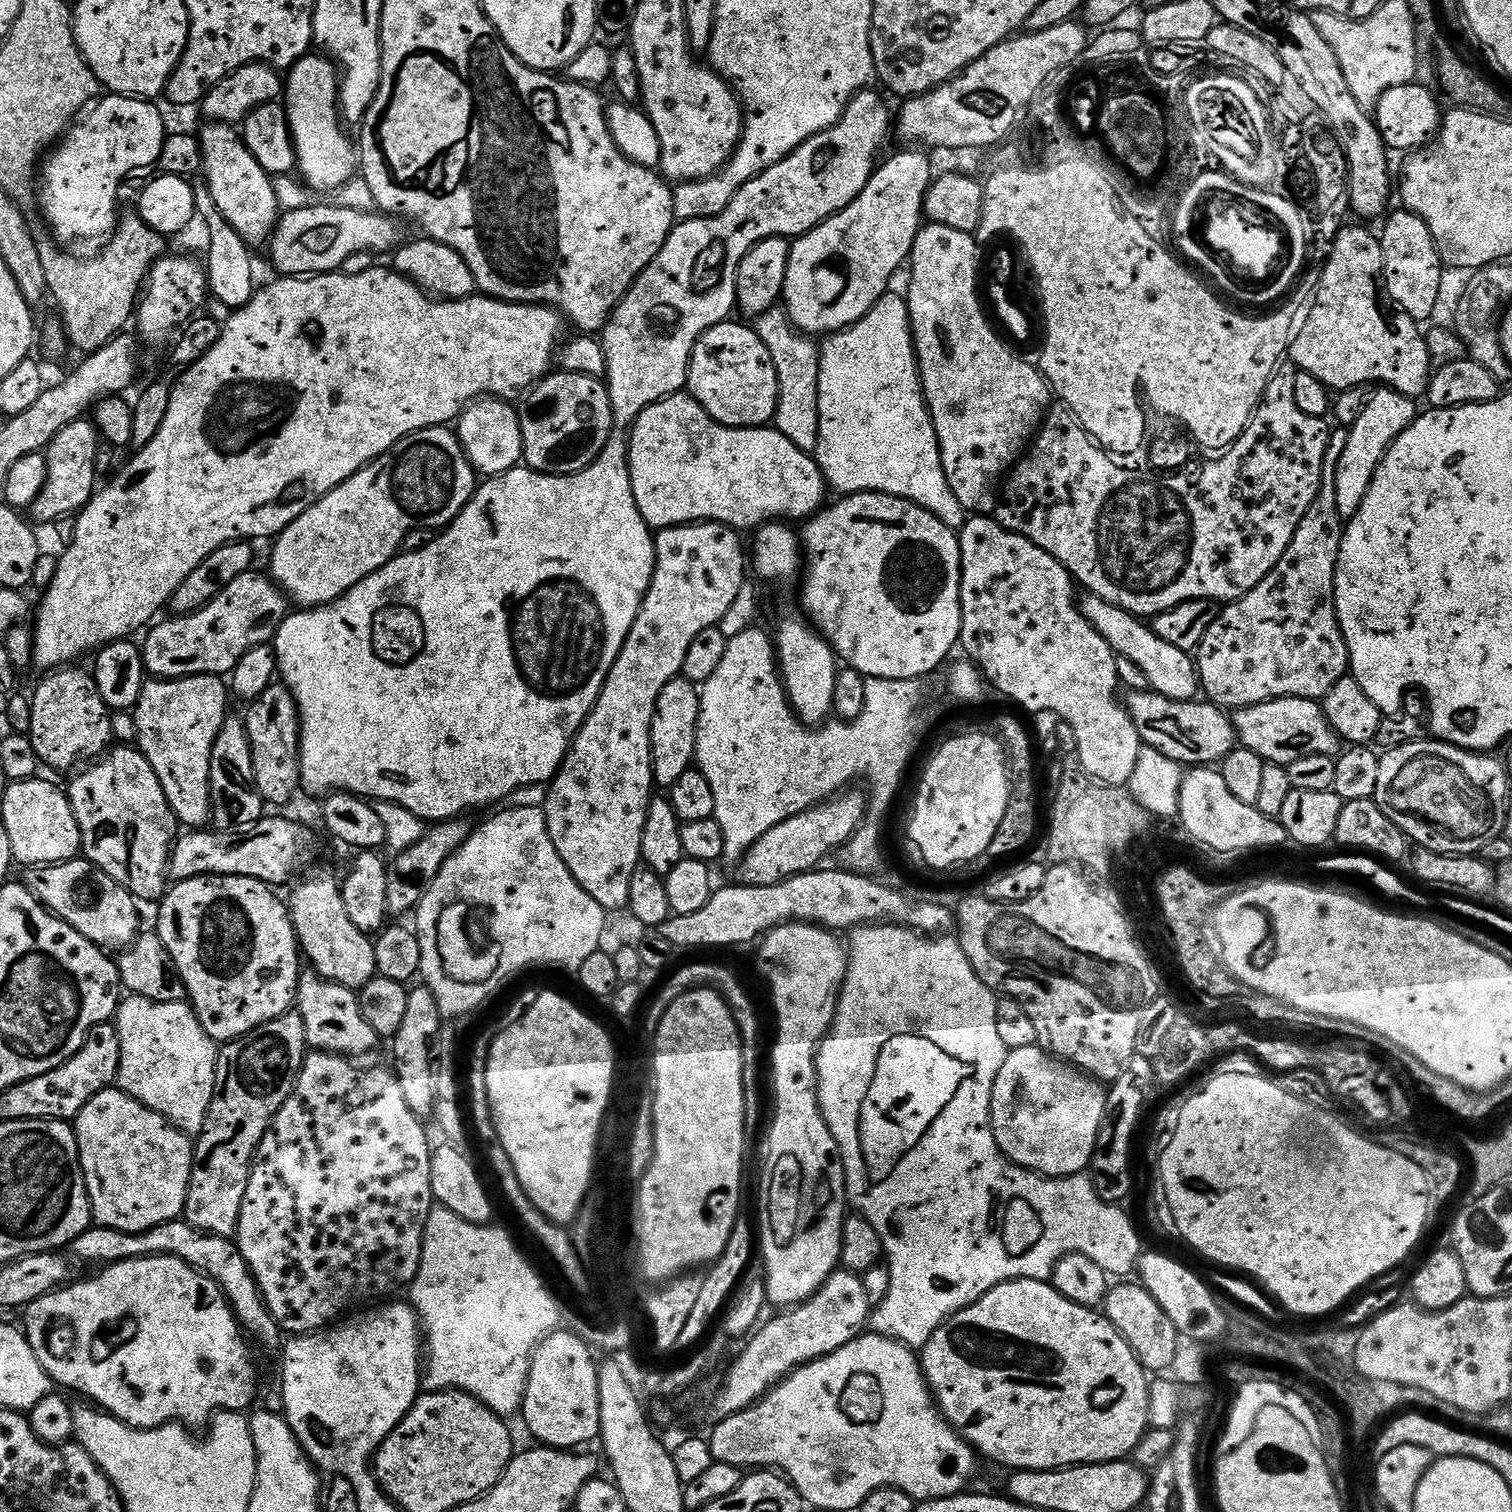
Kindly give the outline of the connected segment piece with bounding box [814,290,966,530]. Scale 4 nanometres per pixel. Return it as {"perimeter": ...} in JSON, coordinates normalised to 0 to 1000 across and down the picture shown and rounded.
{"perimeter":[[[588,192],[567,214],[563,214],[556,220],[548,222],[546,225],[548,226],[542,230],[542,266],[540,268],[542,276],[542,289],[538,300],[540,307],[545,312],[546,318],[548,321],[552,320],[556,327],[585,325],[587,328],[593,328],[602,331],[603,333],[610,335],[613,339],[618,340],[623,345],[626,345],[626,348],[628,348],[630,351],[637,349],[639,339],[636,332],[634,332],[634,329],[631,328],[631,324],[628,324],[628,319],[624,313],[619,282],[616,278],[616,272],[614,270],[614,264],[611,262],[611,256],[608,252],[608,241],[606,239],[606,223],[603,221],[603,205],[601,204],[600,198],[596,194],[595,196],[592,192]]]}

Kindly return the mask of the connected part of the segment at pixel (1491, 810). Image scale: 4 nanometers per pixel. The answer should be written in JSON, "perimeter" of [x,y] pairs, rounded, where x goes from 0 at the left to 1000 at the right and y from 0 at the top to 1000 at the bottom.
{"perimeter":[[[940,488],[933,491],[930,493],[919,495],[913,500],[913,506],[911,507],[911,522],[909,527],[910,532],[915,536],[917,541],[919,541],[919,544],[922,544],[922,546],[925,546],[925,549],[927,549],[931,552],[932,556],[933,556],[935,559],[940,561],[945,561],[949,563],[956,563],[958,566],[972,566],[978,565],[980,560],[983,560],[983,557],[988,557],[988,554],[994,553],[995,544],[999,538],[999,534],[997,534],[997,511],[995,509],[994,504],[989,503],[988,501],[989,499],[987,499],[972,497],[970,495],[965,495],[961,492],[956,492],[954,489],[949,488]]]}

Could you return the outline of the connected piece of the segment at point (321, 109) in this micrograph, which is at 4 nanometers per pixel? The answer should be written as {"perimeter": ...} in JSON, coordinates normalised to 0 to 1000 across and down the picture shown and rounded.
{"perimeter":[[[204,36],[193,43],[189,50],[189,71],[193,93],[196,95],[198,116],[201,116],[202,122],[208,128],[217,128],[230,122],[236,116],[237,98],[225,85],[223,43],[212,37]]]}

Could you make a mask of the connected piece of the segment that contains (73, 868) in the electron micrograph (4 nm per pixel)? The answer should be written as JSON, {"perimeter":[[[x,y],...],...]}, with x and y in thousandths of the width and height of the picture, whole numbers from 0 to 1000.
{"perimeter":[[[51,567],[40,571],[20,571],[15,577],[16,587],[19,587],[32,603],[66,627],[79,628],[93,618],[93,599],[90,593],[60,569]]]}

